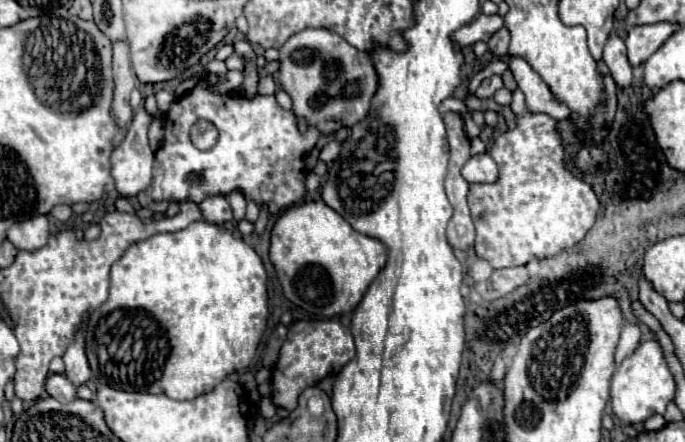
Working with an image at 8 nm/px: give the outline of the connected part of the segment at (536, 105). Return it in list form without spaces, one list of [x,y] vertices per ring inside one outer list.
[[[511,56],[508,65],[517,80],[517,86],[521,88],[521,92],[527,98],[527,108],[531,112],[545,112],[545,114],[553,116],[555,120],[571,120],[573,112],[569,110],[569,106],[565,106],[563,102],[559,102],[555,98],[555,94],[549,90],[549,86],[541,80],[541,76],[537,72],[531,70],[531,66],[523,58]]]

